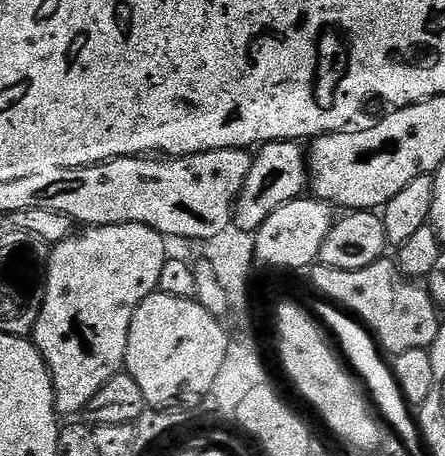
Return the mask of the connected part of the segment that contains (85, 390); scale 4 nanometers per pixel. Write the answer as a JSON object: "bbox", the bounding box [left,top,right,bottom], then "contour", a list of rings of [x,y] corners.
{"bbox":[33,224,169,418],"contour":[[[118,224],[84,227],[50,249],[45,260],[47,276],[45,272],[33,343],[47,364],[55,391],[55,411],[60,417],[71,418],[74,412],[82,413],[97,390],[124,371],[133,314],[139,303],[154,296],[158,289],[161,266],[169,258],[167,244],[165,237],[149,226]]]}

